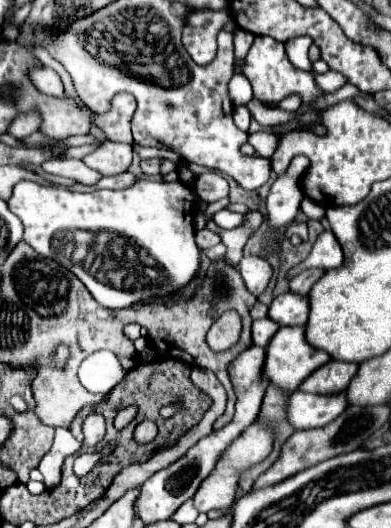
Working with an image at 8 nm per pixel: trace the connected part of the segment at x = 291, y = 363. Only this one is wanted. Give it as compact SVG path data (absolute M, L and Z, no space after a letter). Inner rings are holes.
M288 326L288 328L280 328L272 340L266 346L266 360L264 360L264 370L262 370L262 378L268 380L270 384L278 386L284 392L294 392L298 390L298 386L322 364L326 364L330 360L330 356L326 352L320 352L316 348L312 348L306 338L304 338L304 326Z

